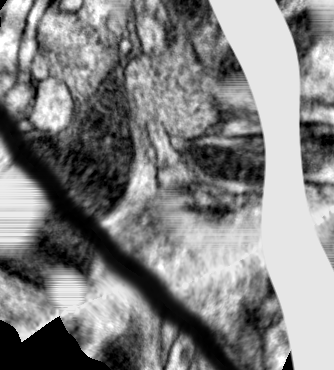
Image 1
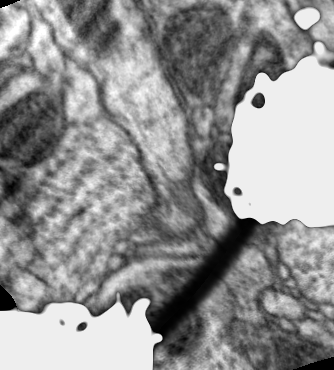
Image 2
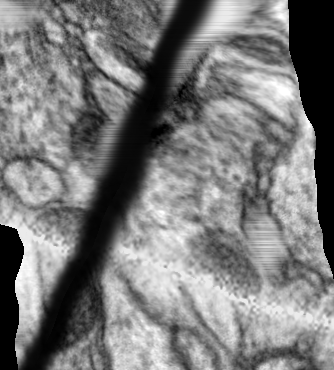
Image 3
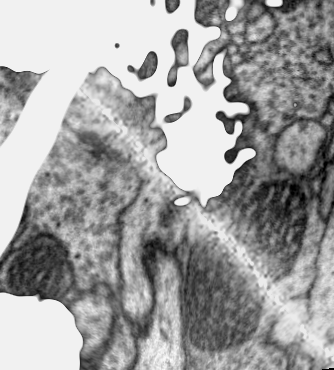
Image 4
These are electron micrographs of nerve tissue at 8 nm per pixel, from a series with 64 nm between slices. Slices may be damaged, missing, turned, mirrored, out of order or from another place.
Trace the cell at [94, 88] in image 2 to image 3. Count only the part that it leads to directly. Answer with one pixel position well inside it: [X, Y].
[200, 357]

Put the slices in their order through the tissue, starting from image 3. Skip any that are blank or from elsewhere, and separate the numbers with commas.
3, 4, 1, 2

